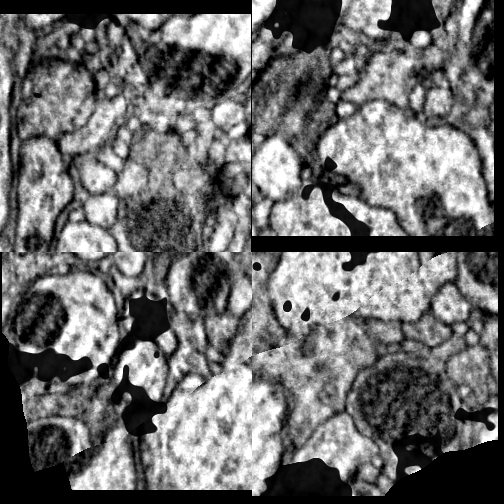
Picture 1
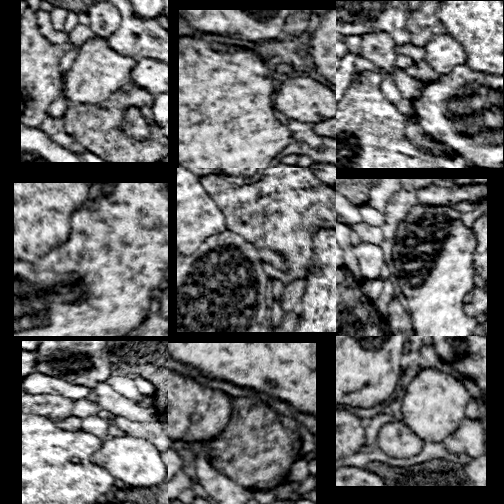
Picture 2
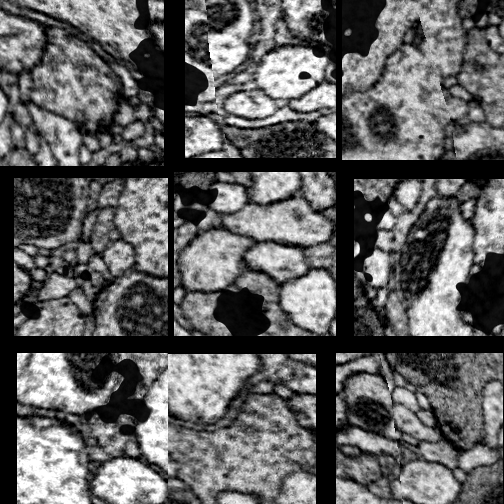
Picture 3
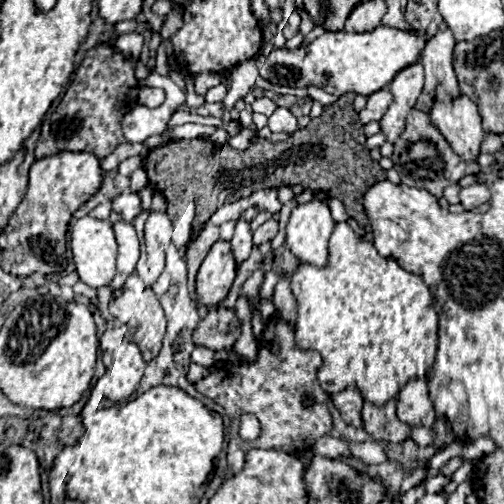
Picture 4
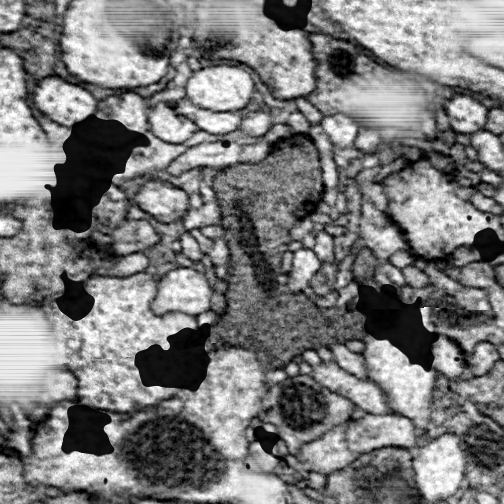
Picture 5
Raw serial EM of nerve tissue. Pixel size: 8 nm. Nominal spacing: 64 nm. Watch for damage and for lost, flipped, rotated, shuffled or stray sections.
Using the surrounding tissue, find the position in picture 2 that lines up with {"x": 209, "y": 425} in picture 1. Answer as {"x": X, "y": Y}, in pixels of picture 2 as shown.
{"x": 234, "y": 109}

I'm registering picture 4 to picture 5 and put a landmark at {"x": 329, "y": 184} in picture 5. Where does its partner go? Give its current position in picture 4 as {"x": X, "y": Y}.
{"x": 195, "y": 131}

